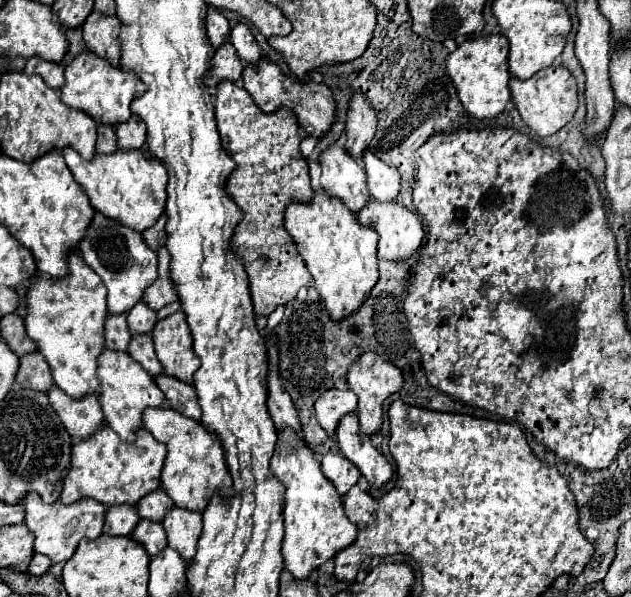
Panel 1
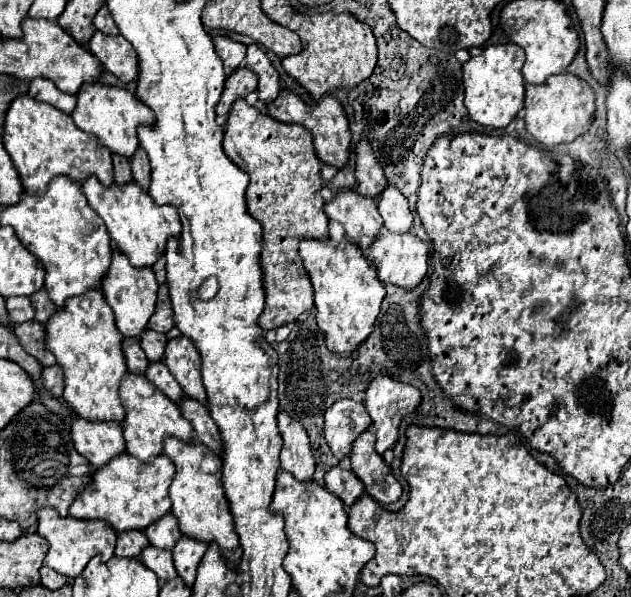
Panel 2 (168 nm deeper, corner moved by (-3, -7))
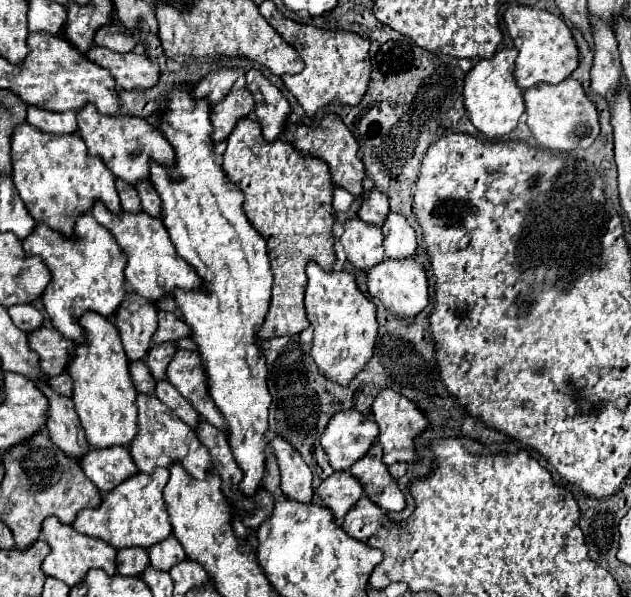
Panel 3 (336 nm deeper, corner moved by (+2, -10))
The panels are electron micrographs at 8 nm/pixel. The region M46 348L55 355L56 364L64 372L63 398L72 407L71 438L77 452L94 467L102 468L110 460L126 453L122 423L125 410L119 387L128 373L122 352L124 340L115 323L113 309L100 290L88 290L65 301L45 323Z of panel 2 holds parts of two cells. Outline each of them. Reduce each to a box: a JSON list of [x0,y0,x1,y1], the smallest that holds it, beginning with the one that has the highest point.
[[45,290,128,422],[70,415,126,469]]

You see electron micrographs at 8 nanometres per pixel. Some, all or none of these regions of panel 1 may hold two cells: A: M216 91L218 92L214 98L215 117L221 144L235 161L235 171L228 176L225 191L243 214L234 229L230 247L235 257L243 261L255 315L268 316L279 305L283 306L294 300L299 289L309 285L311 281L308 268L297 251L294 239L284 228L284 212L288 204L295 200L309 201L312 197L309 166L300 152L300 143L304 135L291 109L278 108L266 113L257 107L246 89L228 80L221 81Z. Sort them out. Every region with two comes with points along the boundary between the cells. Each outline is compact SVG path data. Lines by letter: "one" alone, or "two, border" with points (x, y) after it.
A: one

